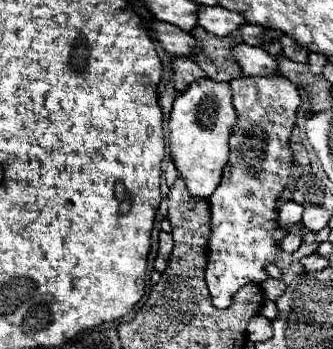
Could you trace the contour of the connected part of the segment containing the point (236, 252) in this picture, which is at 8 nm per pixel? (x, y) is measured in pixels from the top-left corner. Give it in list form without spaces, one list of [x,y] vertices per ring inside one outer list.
[[[283,74],[269,76],[239,76],[229,82],[233,88],[233,106],[237,110],[239,122],[231,134],[229,162],[223,168],[223,178],[217,190],[211,194],[211,240],[205,280],[211,292],[211,302],[217,308],[227,308],[233,294],[249,282],[263,282],[267,276],[265,266],[277,262],[277,242],[287,234],[275,224],[277,218],[277,198],[283,194],[291,176],[293,154],[289,150],[289,136],[295,126],[295,114],[301,104],[297,88]]]

